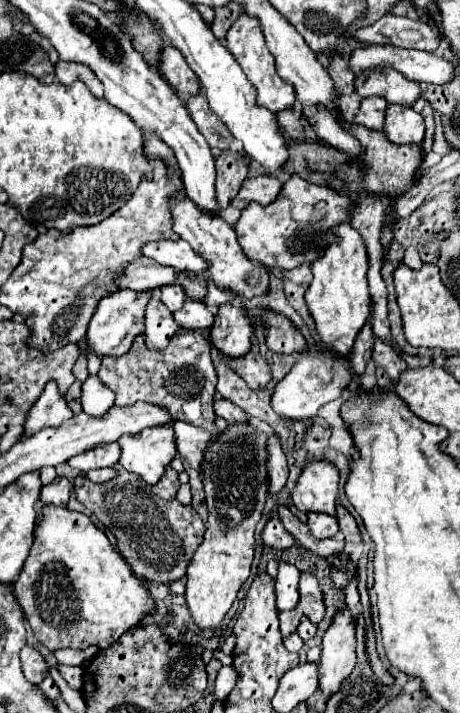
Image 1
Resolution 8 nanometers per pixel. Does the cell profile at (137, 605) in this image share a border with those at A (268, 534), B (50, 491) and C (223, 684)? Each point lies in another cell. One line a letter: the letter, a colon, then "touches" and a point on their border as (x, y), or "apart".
A: apart
B: touches (53, 504)
C: apart

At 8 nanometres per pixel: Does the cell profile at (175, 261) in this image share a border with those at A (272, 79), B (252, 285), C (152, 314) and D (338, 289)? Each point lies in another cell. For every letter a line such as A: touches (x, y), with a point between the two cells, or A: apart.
A: apart
B: touches (197, 253)
C: apart
D: apart

